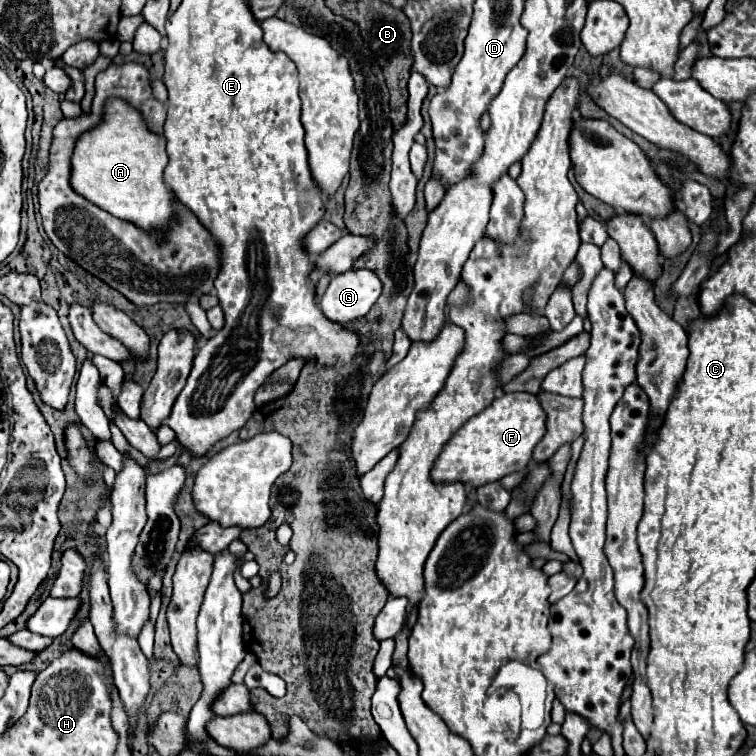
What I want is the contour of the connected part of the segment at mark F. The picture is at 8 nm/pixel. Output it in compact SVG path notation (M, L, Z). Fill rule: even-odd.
M512 392L494 398L494 402L472 416L458 434L448 442L448 448L438 456L432 478L436 482L470 482L474 488L480 484L496 482L506 474L520 472L532 460L532 450L546 434L546 414L540 406L538 394Z

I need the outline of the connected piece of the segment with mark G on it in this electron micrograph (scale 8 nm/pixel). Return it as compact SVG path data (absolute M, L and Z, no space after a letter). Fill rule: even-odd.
M368 268L336 274L322 296L322 312L330 320L346 324L366 316L380 294L382 282Z

